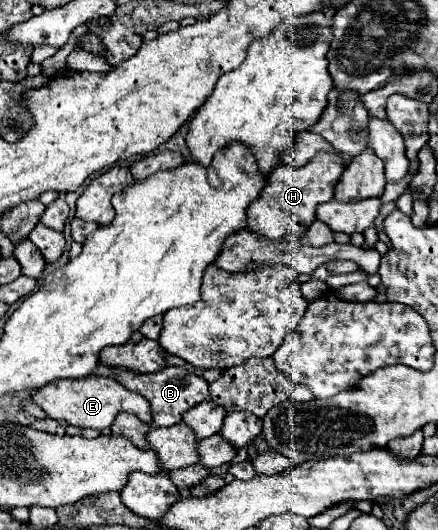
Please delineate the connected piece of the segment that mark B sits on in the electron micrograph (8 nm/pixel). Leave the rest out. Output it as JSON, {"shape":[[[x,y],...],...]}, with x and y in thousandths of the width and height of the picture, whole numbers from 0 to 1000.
{"shape":[[[384,691],[374,698],[361,698],[356,706],[311,706],[311,702],[288,702],[279,694],[260,694],[260,702],[265,702],[269,721],[279,721],[292,736],[324,743],[342,758],[352,804],[397,804],[411,796],[416,777],[479,751],[475,721],[461,709],[447,709],[411,691]]]}

